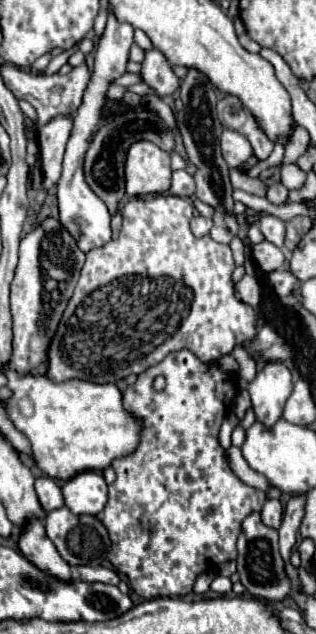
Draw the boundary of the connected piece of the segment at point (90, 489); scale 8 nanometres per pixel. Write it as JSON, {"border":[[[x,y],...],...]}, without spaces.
{"border":[[[83,471],[63,485],[65,505],[73,515],[97,515],[107,503],[107,483],[97,471]]]}

